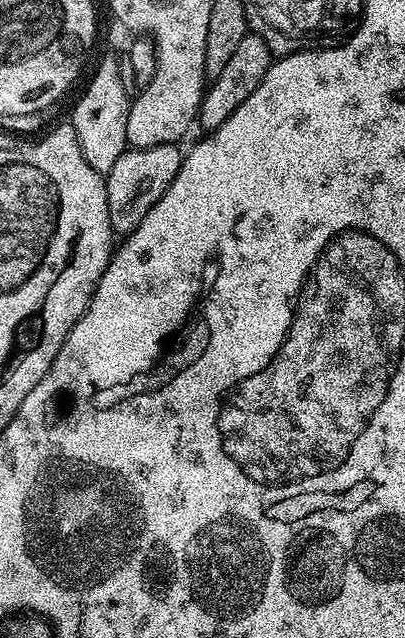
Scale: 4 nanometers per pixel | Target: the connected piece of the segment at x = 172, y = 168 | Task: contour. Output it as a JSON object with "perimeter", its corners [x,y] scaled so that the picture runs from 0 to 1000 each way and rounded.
{"perimeter":[[[398,226],[363,232],[314,230],[311,238],[286,248],[286,260],[259,271],[272,356],[294,371],[309,373],[326,361],[336,361],[336,354],[356,348],[356,335],[365,335],[365,329],[375,329],[385,317],[395,317],[415,292],[425,292],[449,259],[454,238],[444,234],[440,226]]]}

